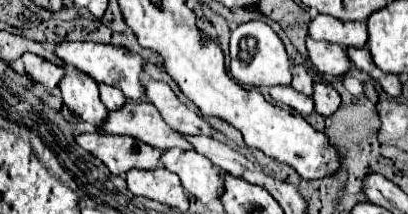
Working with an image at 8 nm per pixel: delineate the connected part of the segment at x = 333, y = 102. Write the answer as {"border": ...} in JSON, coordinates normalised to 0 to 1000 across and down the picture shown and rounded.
{"border":[[[770,393],[765,467],[770,467],[770,514],[789,542],[819,533],[833,495],[833,439],[804,393]]]}

